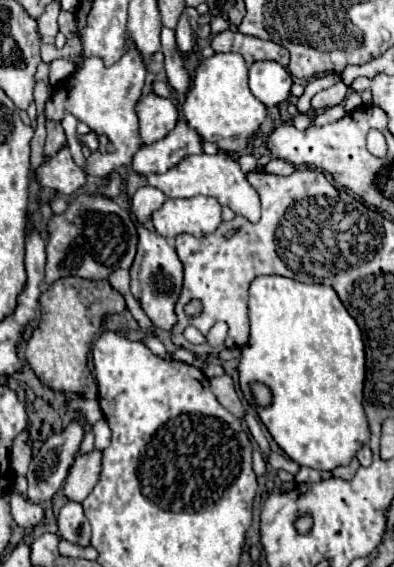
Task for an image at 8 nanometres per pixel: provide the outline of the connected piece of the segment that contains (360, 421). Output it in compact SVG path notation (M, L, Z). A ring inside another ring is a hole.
M258 276L252 280L250 284L250 298L248 298L248 318L250 318L250 338L246 342L246 346L240 350L240 362L238 362L238 372L240 372L240 388L244 398L248 400L248 404L258 412L260 420L264 422L264 426L268 428L268 432L272 434L274 442L300 466L310 466L310 468L318 468L318 470L334 470L336 466L342 464L350 464L350 460L356 456L358 448L362 444L368 442L370 438L370 430L368 430L368 420L362 408L362 384L364 384L364 374L366 374L366 366L364 366L364 342L362 342L362 334L358 332L358 324L354 322L354 318L346 312L346 308L342 306L338 294L324 284L304 284L304 282L296 282L284 276ZM252 382L264 382L270 390L272 390L272 404L267 407L260 407L250 392L250 384Z

